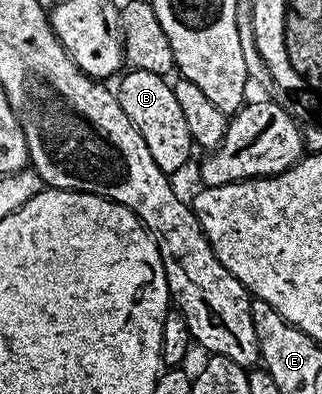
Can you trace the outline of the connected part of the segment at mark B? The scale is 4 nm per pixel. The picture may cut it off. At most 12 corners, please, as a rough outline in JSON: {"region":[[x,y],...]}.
{"region":[[129,69],[115,91],[154,164],[175,176],[194,143],[165,75]]}

